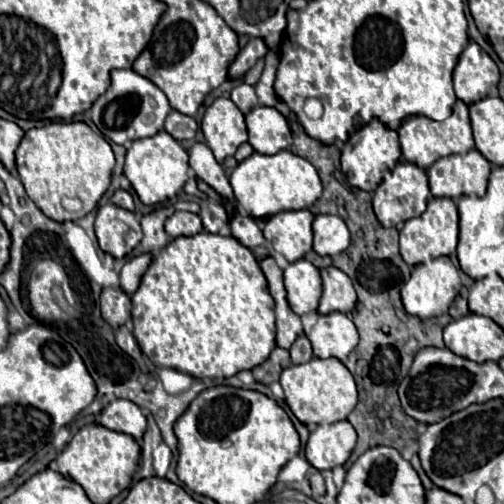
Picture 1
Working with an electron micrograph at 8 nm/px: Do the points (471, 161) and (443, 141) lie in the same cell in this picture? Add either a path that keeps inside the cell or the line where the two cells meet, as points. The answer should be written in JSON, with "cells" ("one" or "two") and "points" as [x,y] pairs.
{"cells":"two","points":[[426,171],[438,158],[443,158],[450,154],[464,155],[468,150],[475,147]]}

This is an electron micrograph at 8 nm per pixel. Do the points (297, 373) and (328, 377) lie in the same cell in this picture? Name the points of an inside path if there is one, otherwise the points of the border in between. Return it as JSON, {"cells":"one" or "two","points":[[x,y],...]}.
{"cells":"one","points":[[307,374]]}

